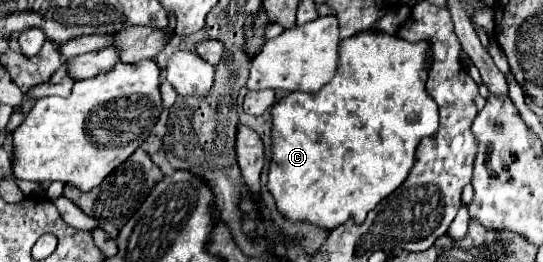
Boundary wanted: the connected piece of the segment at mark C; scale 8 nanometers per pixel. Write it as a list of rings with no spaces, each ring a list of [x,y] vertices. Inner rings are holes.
[[[366,30],[342,40],[340,68],[320,92],[292,92],[272,106],[274,146],[268,190],[278,210],[290,220],[308,220],[328,230],[348,218],[362,224],[366,214],[408,178],[420,140],[438,130],[438,104],[426,92],[428,70],[430,40],[412,44],[380,30]]]

